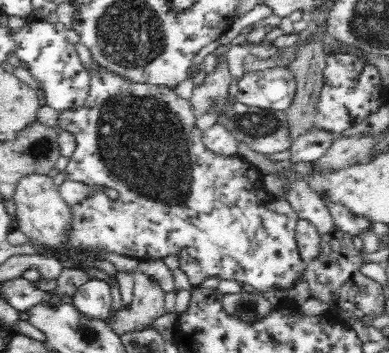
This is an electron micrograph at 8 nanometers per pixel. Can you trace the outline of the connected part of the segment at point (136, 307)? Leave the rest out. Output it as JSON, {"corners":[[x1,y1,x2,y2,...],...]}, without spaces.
{"corners":[[138,271,134,277,133,283,134,301,129,305,123,303,122,310,120,310,112,319,110,323,112,330,116,334,122,334,130,331,144,330,148,327,155,318,165,315,165,293,160,283,150,275,142,274]]}

